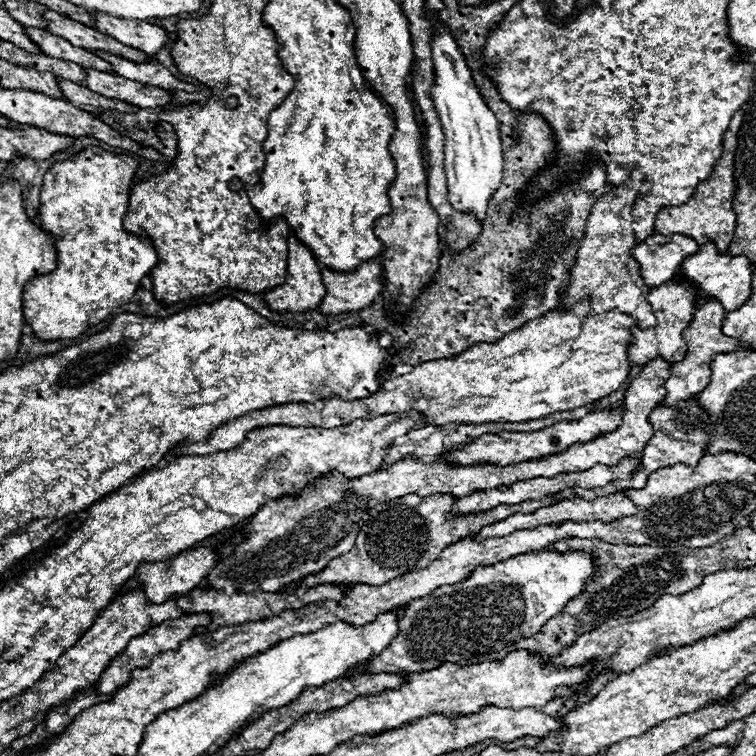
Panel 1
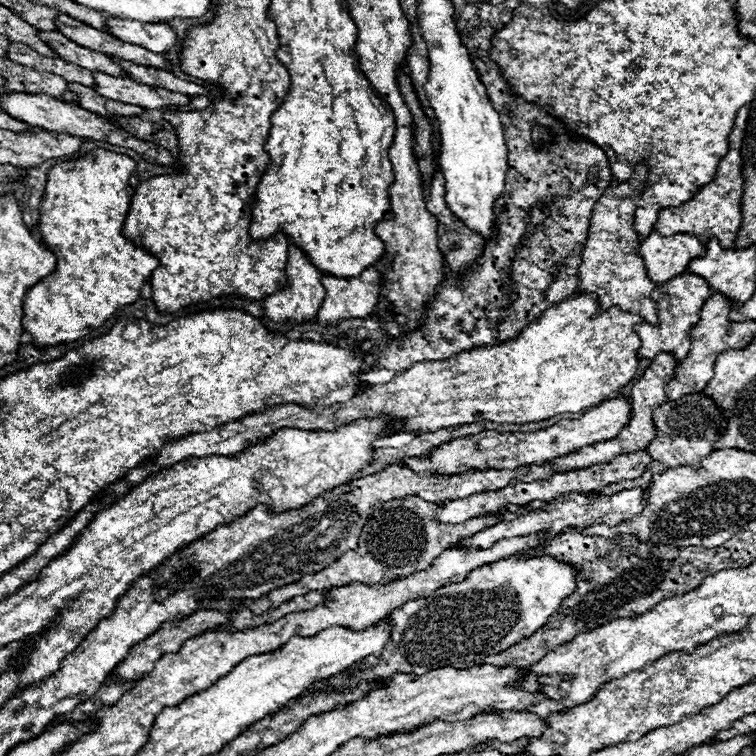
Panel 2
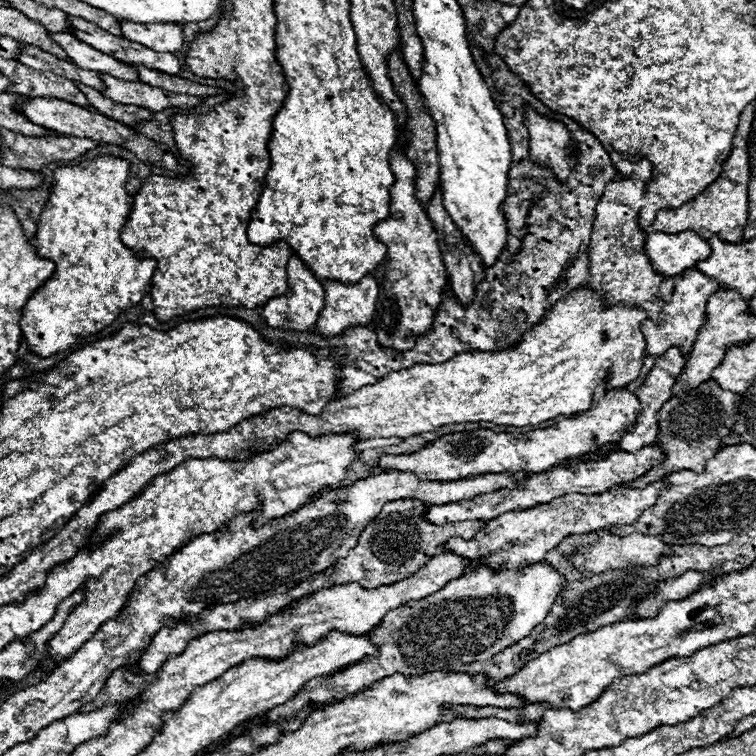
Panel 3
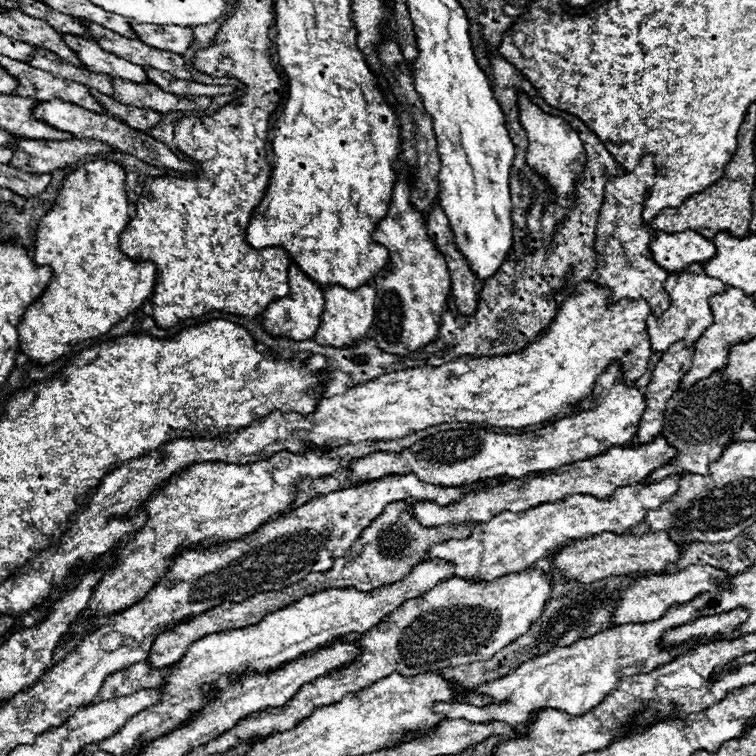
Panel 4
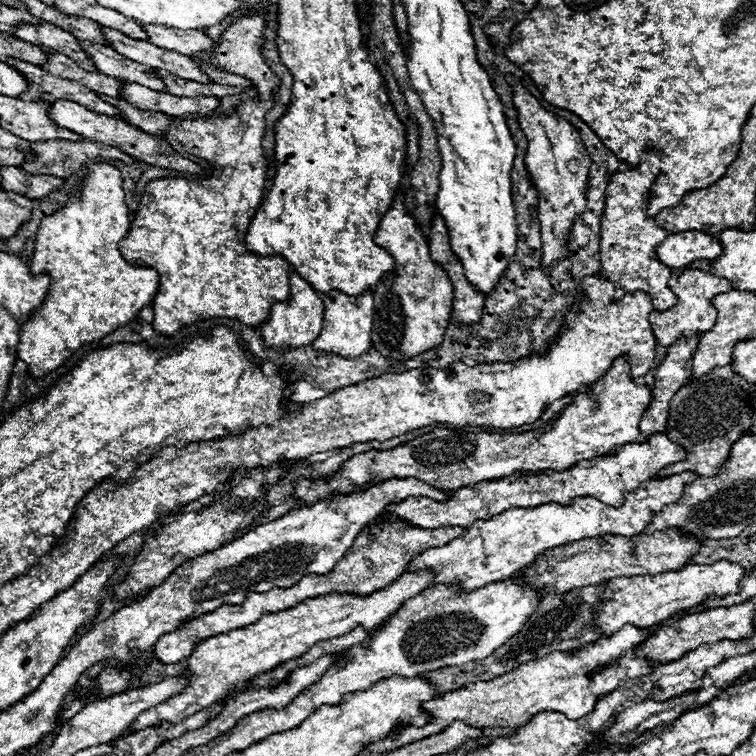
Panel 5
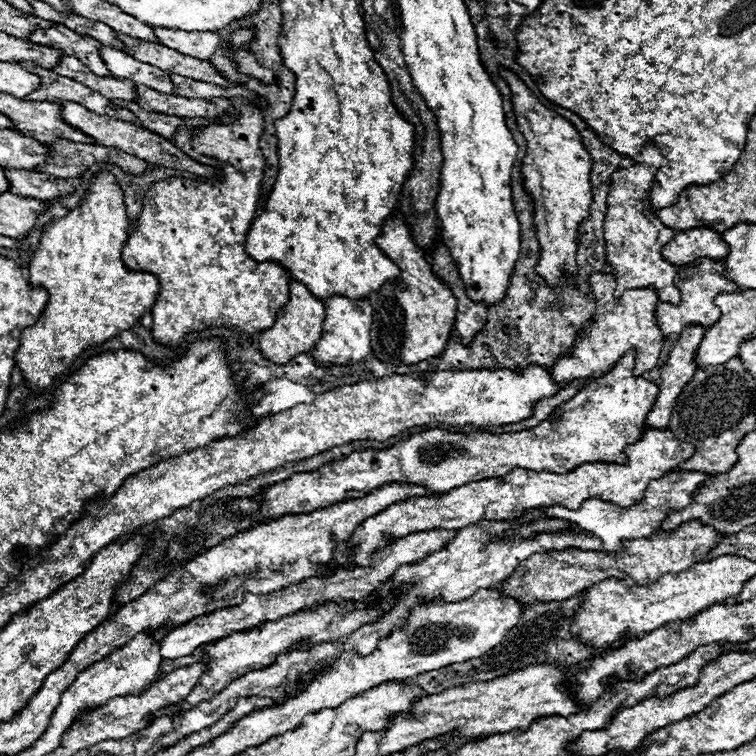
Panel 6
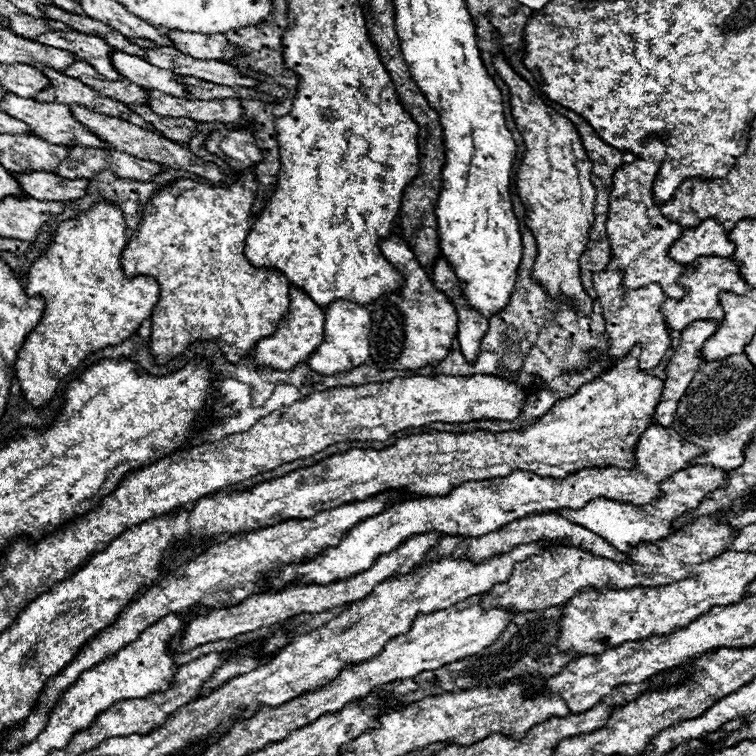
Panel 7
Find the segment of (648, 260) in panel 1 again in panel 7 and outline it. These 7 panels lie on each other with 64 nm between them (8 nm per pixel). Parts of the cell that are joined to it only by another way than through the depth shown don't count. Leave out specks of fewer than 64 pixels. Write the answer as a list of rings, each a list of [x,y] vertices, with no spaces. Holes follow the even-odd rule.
[[[706,220],[696,228],[688,228],[672,244],[668,256],[680,264],[690,264],[700,256],[722,256],[730,258],[734,244],[716,220]]]

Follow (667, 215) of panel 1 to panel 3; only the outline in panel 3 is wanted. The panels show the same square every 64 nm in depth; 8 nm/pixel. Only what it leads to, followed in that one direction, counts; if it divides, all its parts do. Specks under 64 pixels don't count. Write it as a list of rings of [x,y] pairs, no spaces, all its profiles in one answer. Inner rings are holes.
[[[752,106],[744,108],[740,114],[740,122],[736,128],[736,134],[732,138],[732,154],[728,156],[728,160],[722,164],[722,176],[720,180],[712,182],[708,188],[704,188],[698,196],[694,196],[690,202],[682,204],[680,208],[674,208],[670,214],[670,208],[664,208],[656,214],[656,220],[652,224],[654,230],[664,232],[664,234],[676,234],[676,232],[684,232],[684,230],[694,230],[700,238],[710,240],[712,236],[718,236],[724,242],[740,242],[742,240],[742,228],[748,222],[748,180],[750,180],[750,166],[748,166],[748,154],[746,154],[746,140],[748,140],[748,132],[752,126]]]

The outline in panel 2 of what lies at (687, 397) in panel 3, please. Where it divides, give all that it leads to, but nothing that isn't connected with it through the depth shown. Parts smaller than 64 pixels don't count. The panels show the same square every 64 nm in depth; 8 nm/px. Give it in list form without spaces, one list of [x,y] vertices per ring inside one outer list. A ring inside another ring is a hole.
[[[698,392],[694,396],[682,396],[680,400],[674,400],[674,402],[664,402],[660,408],[656,408],[652,420],[654,420],[654,426],[656,426],[656,436],[646,448],[650,458],[652,458],[648,468],[636,480],[620,480],[620,484],[612,484],[608,488],[600,488],[596,492],[596,496],[602,496],[602,494],[604,496],[612,496],[616,492],[630,490],[630,488],[646,488],[650,478],[654,474],[666,470],[666,468],[676,468],[676,466],[700,468],[700,460],[714,452],[712,446],[718,440],[714,430],[716,428],[724,430],[722,412],[716,408],[716,404],[710,398],[704,396],[704,392]]]

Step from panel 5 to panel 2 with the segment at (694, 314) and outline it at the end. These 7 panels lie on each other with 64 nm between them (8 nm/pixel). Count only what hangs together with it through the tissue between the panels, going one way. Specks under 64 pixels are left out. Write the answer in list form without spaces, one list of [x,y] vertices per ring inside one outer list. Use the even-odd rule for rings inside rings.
[[[680,274],[672,280],[668,280],[666,284],[658,286],[650,296],[656,302],[658,324],[650,326],[650,324],[642,322],[642,324],[636,324],[636,328],[634,328],[634,332],[640,336],[640,342],[642,342],[642,346],[638,350],[638,360],[652,360],[660,352],[674,352],[674,356],[678,360],[682,360],[690,350],[688,332],[698,322],[698,312],[710,294],[712,292],[708,292],[708,284],[704,284],[704,280],[700,280],[698,276],[692,276],[692,274]]]

